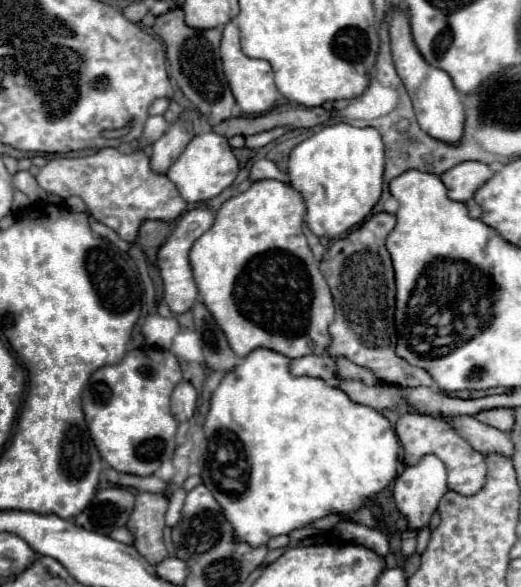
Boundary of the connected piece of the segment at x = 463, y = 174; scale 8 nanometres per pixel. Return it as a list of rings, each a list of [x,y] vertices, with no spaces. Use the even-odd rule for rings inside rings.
[[[462,161],[458,165],[454,165],[452,169],[448,169],[442,175],[442,181],[448,189],[448,197],[456,199],[456,201],[468,201],[474,197],[476,187],[480,187],[480,183],[488,181],[494,175],[494,171],[480,161]]]

